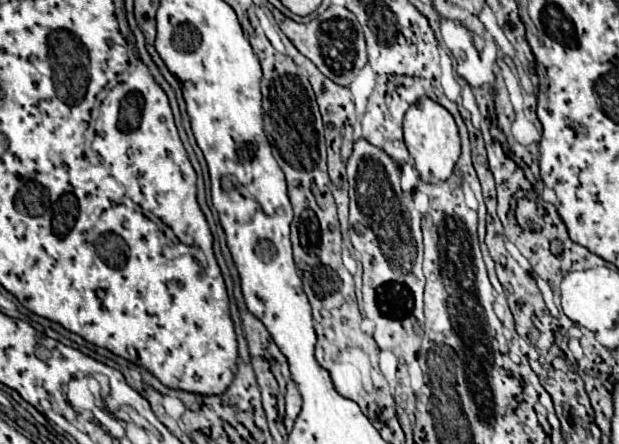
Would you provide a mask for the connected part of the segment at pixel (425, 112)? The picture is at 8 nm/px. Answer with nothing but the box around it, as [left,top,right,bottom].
[403,98,461,184]

